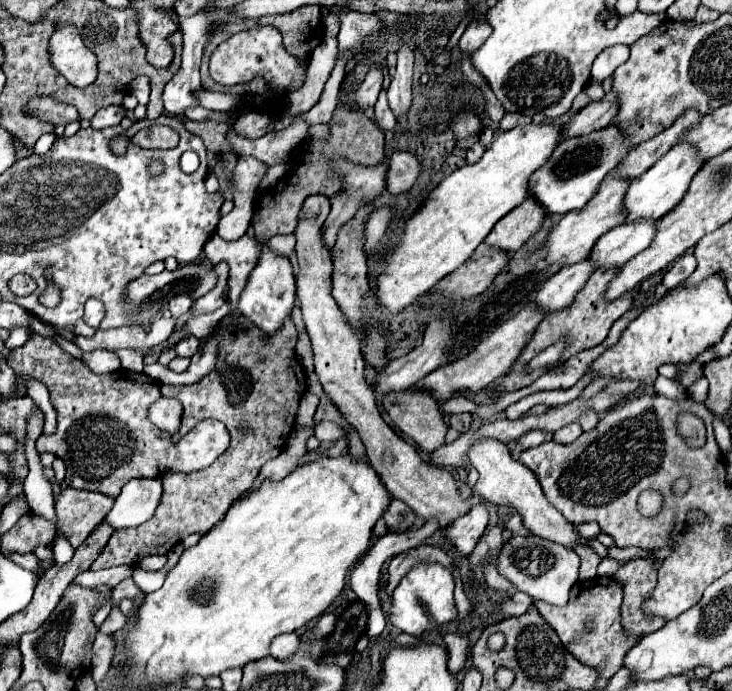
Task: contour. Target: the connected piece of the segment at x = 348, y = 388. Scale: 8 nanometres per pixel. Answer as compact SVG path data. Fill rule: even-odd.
M309 196L299 212L299 222L295 228L297 238L297 300L303 310L303 322L307 326L307 334L313 344L315 354L315 374L327 396L335 402L335 406L343 412L347 422L359 432L371 466L375 466L381 482L389 490L391 498L405 502L411 506L423 520L437 518L441 528L449 526L459 516L467 514L471 504L465 502L465 494L459 490L457 480L451 472L443 468L435 468L417 454L417 450L399 438L381 418L377 410L375 392L371 382L365 378L365 360L361 354L359 338L355 330L347 324L341 314L337 302L331 296L331 254L323 242L323 222L329 214L329 198L327 196Z

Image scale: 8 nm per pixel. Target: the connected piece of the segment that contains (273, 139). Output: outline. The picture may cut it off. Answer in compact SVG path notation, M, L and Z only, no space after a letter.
M297 118L291 122L289 128L281 132L273 130L259 140L247 140L241 136L237 138L233 132L227 132L227 140L239 156L251 154L257 156L267 166L275 166L275 164L285 164L289 160L291 150L295 150L295 146L307 136L307 128L309 126L301 118Z

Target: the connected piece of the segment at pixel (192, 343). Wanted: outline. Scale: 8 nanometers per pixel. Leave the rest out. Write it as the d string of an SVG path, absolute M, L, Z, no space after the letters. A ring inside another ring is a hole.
M191 336L191 338L187 338L187 340L181 340L181 342L175 346L175 352L177 352L177 356L191 358L191 356L197 352L197 346L199 346L199 338Z

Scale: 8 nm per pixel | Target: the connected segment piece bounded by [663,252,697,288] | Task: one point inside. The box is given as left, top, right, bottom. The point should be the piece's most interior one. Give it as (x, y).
(682, 267)

